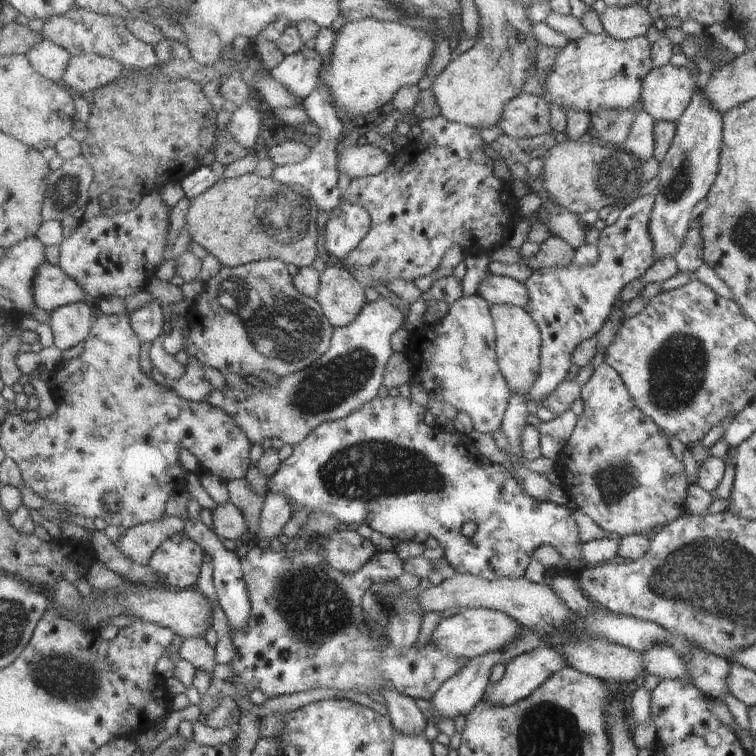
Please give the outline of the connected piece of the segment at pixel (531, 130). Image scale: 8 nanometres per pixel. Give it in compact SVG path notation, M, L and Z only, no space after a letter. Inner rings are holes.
M521 93L505 104L499 128L505 135L515 139L526 139L542 134L554 134L549 120L549 102L533 94Z

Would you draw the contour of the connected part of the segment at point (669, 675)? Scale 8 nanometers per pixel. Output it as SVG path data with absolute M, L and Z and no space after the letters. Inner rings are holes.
M655 644L651 650L641 652L641 662L647 674L654 674L660 679L685 680L690 682L689 674L683 662L667 644Z

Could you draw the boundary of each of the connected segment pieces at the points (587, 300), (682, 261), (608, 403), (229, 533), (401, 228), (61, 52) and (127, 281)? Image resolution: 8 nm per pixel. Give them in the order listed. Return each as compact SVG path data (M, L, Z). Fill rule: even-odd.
M654 193L644 195L637 200L632 200L631 204L626 204L619 212L616 220L608 226L604 226L599 232L599 262L593 266L579 266L575 262L569 266L555 266L555 268L541 268L533 270L531 276L524 282L529 292L529 304L525 304L525 310L535 319L535 324L539 325L542 332L542 371L539 372L539 378L531 390L529 397L533 400L543 402L551 392L557 390L557 386L563 380L569 379L569 368L572 361L572 355L583 341L595 337L606 322L607 316L610 316L613 302L625 284L649 268L655 259L655 252L651 246L650 229L647 224L650 222L651 208L654 206Z
M696 216L691 218L687 234L685 234L679 250L675 252L674 261L677 273L685 272L690 280L693 280L693 272L704 263L701 258L701 247L701 224Z
M602 363L596 368L591 380L582 388L585 414L579 422L556 463L561 481L560 499L566 497L573 507L579 508L596 525L617 536L647 534L659 526L679 518L685 513L684 498L687 492L687 478L681 461L673 456L667 438L641 410L635 408L626 385L614 368Z
M229 501L211 510L211 530L221 539L245 541L249 537L249 526L243 512Z
M443 115L422 120L419 122L419 125L422 129L421 136L416 140L409 140L409 144L403 148L403 154L400 154L400 152L395 154L393 164L391 164L386 171L377 174L377 176L351 179L348 188L342 194L343 201L351 202L353 206L365 208L372 218L372 226L369 234L363 239L359 248L357 248L345 262L340 263L351 271L351 274L353 274L360 283L363 283L364 286L375 289L375 286L379 286L379 284L385 285L386 282L391 282L391 280L406 280L407 282L413 282L415 284L419 281L427 280L428 275L439 268L439 264L441 264L441 260L445 258L445 254L447 254L449 248L453 248L453 246L469 246L469 252L471 252L471 254L490 254L495 246L501 245L501 242L503 242L505 236L507 236L507 230L511 228L513 212L515 212L517 202L515 202L515 200L511 198L511 194L507 192L505 182L501 182L501 180L495 176L495 172L493 172L493 160L485 154L485 146L487 146L487 144L483 142L479 129L451 122Z
M49 39L29 50L27 54L35 70L47 80L59 84L67 72L72 54L62 46L53 44Z
M153 192L143 196L141 204L131 212L95 216L80 223L75 233L65 238L60 246L60 267L85 288L91 302L105 296L124 299L133 296L145 289L163 262L171 226L169 209L159 192Z

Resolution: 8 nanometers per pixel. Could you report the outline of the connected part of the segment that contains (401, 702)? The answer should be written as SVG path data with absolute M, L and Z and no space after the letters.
M383 688L381 695L386 699L388 715L397 732L419 736L425 730L428 719L417 706L417 700L405 694L399 694L395 688Z

